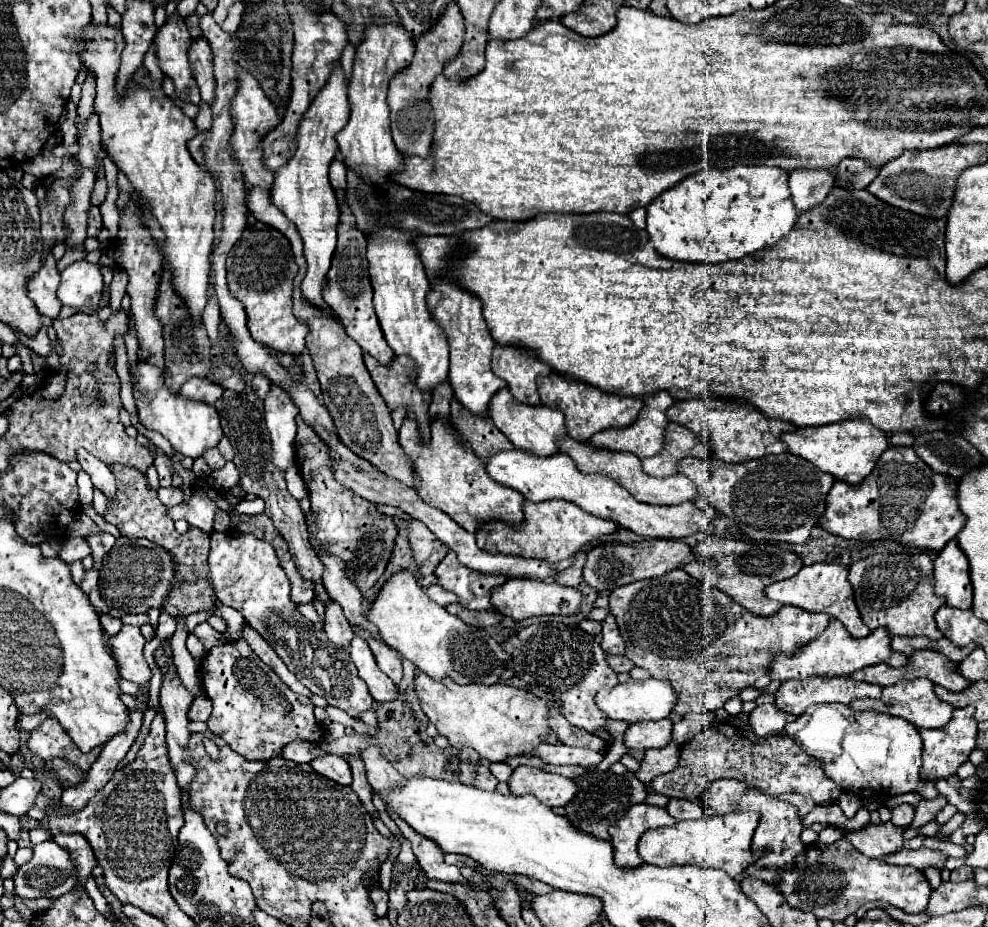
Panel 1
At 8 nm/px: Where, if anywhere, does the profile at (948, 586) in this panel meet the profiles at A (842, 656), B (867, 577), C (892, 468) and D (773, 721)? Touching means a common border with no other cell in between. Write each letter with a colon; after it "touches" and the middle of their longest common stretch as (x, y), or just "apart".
A: apart
B: touches (933, 585)
C: touches (947, 542)
D: apart

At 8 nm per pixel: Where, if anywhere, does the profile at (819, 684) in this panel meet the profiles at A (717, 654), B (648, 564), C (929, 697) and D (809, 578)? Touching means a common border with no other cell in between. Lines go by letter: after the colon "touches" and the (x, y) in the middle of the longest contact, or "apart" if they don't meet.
A: apart
B: apart
C: touches (868, 697)
D: apart

